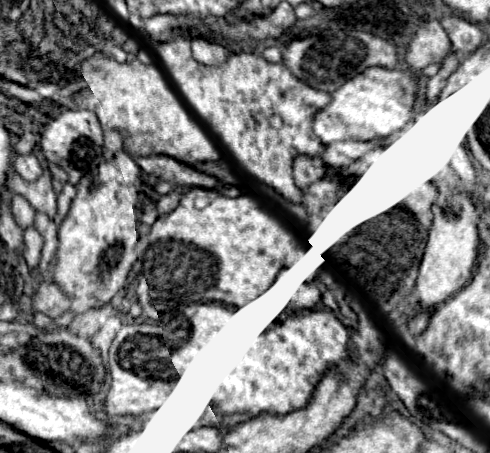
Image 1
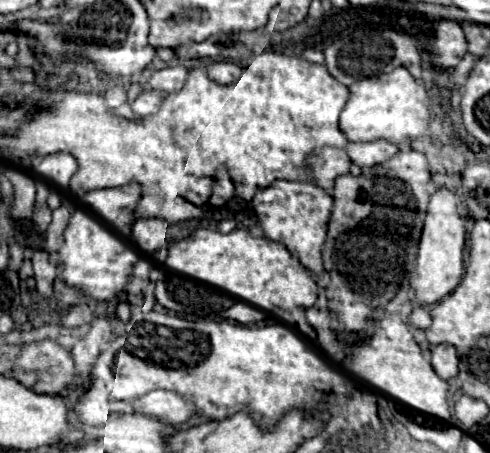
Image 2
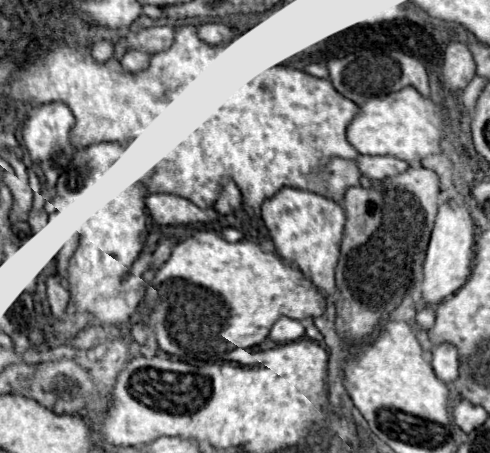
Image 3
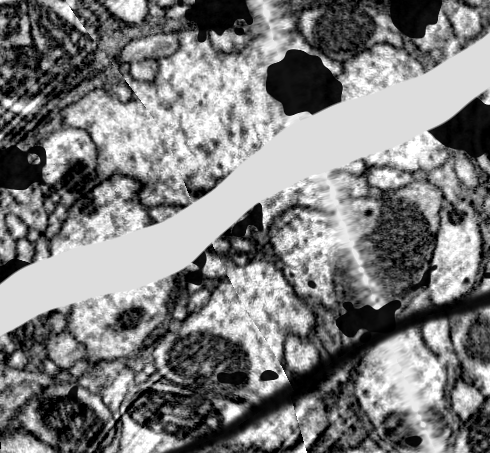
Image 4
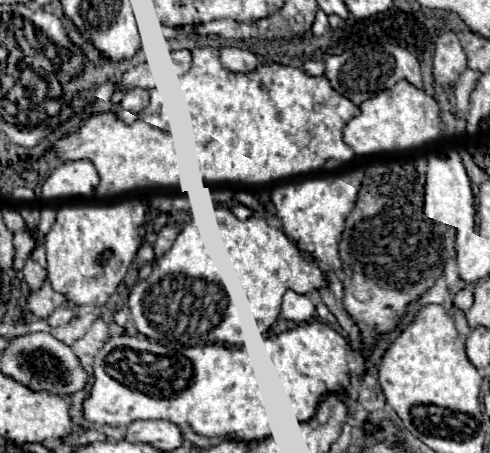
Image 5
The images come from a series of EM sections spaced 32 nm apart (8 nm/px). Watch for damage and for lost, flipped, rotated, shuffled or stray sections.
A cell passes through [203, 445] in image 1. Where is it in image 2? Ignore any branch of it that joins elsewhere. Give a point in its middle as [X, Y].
[170, 408]

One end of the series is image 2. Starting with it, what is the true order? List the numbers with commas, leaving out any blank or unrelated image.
2, 3, 5, 4, 1

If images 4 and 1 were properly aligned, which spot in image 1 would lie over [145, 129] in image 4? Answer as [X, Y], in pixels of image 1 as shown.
[138, 85]

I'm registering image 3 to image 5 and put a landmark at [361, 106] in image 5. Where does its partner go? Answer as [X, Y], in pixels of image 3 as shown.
[365, 108]

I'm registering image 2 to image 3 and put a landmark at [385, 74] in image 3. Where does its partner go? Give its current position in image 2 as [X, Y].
[377, 56]

